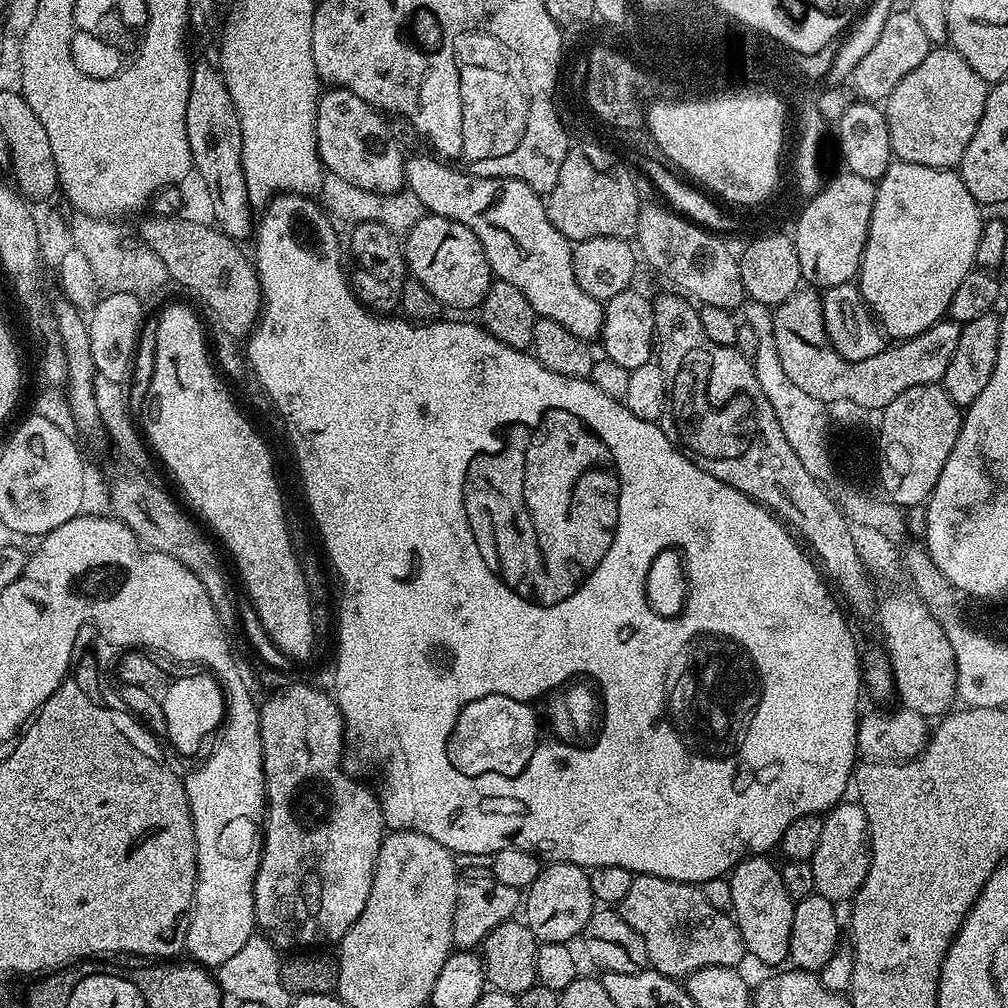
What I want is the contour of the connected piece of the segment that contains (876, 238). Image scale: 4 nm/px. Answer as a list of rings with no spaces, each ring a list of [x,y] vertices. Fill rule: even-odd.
[[[905,160],[894,162],[876,184],[874,210],[870,214],[870,230],[862,254],[858,287],[868,311],[876,317],[885,337],[903,342],[922,334],[945,319],[954,290],[962,286],[962,278],[973,271],[978,238],[984,229],[981,205],[966,190],[959,171],[918,166]]]

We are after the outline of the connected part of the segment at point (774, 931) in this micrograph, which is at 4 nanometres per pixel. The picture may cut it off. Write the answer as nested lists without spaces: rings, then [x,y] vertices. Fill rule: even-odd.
[[[767,855],[747,856],[739,860],[727,877],[732,899],[731,911],[744,939],[749,957],[764,964],[780,964],[789,959],[790,926],[794,922],[794,901],[786,894],[779,867],[768,861]]]

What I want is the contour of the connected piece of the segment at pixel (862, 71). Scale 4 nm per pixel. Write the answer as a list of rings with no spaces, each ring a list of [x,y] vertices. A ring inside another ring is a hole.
[[[910,10],[889,11],[874,46],[863,55],[861,62],[852,72],[851,91],[864,102],[887,101],[894,86],[898,86],[898,82],[902,82],[902,78],[906,78],[910,70],[915,70],[921,64],[922,58],[926,58],[926,54],[932,51],[933,47],[934,45],[926,38],[926,33],[922,31],[918,18],[914,18]]]

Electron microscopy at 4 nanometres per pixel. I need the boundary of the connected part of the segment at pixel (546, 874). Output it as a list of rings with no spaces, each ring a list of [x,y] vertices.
[[[548,862],[534,878],[522,900],[522,920],[540,944],[568,944],[584,931],[594,911],[590,878],[585,869],[573,864]]]

